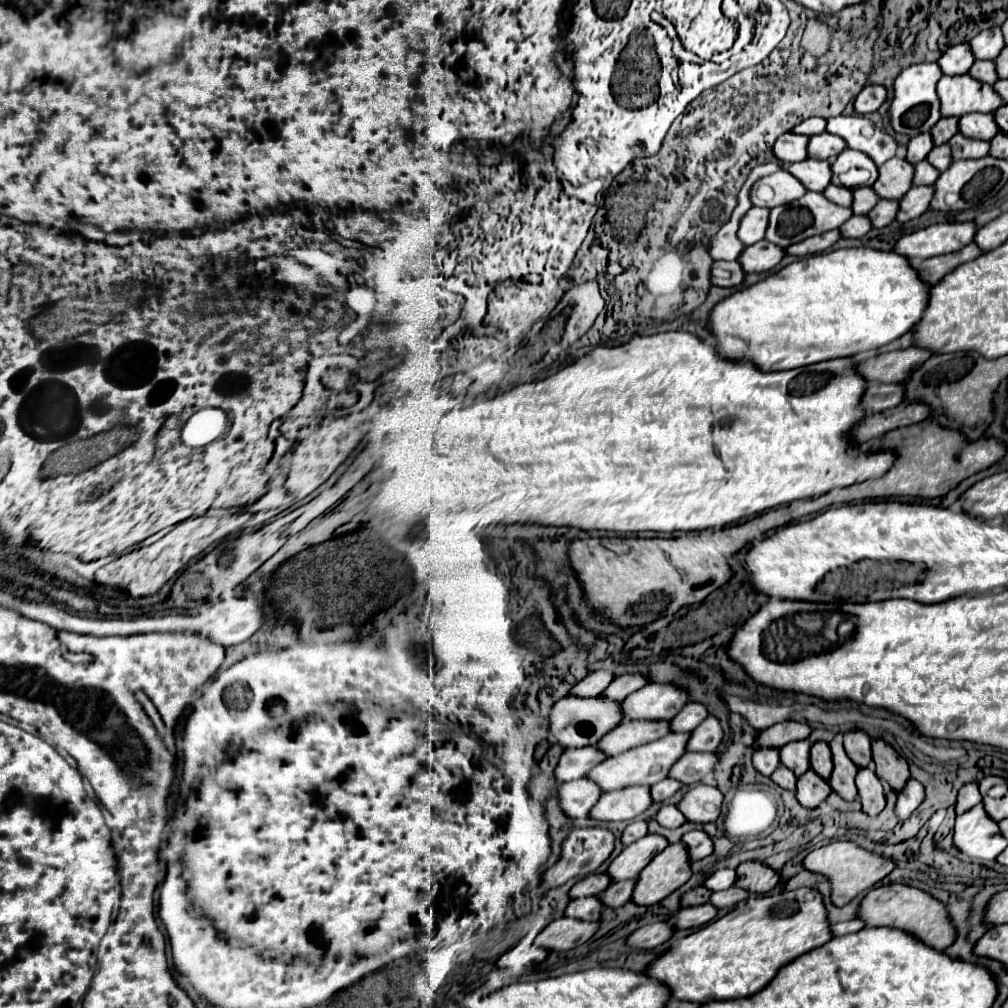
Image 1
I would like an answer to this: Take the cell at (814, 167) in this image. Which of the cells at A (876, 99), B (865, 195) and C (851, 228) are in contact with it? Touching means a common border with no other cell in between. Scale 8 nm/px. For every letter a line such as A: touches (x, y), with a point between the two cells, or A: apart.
A: apart
B: apart
C: apart

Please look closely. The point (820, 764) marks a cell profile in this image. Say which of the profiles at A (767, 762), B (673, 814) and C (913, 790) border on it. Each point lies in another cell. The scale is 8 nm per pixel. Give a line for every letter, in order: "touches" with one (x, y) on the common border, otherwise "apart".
A: apart
B: apart
C: apart

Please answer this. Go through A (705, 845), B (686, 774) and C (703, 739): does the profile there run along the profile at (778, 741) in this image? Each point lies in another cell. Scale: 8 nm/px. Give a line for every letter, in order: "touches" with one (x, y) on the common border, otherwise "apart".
A: apart
B: apart
C: apart

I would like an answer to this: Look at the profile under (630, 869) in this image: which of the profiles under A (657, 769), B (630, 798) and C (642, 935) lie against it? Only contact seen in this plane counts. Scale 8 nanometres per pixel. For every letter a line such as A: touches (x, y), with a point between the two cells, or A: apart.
A: apart
B: apart
C: apart

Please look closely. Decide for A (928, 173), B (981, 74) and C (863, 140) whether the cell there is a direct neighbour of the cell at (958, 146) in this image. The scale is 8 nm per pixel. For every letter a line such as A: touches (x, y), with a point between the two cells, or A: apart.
A: apart
B: apart
C: apart

